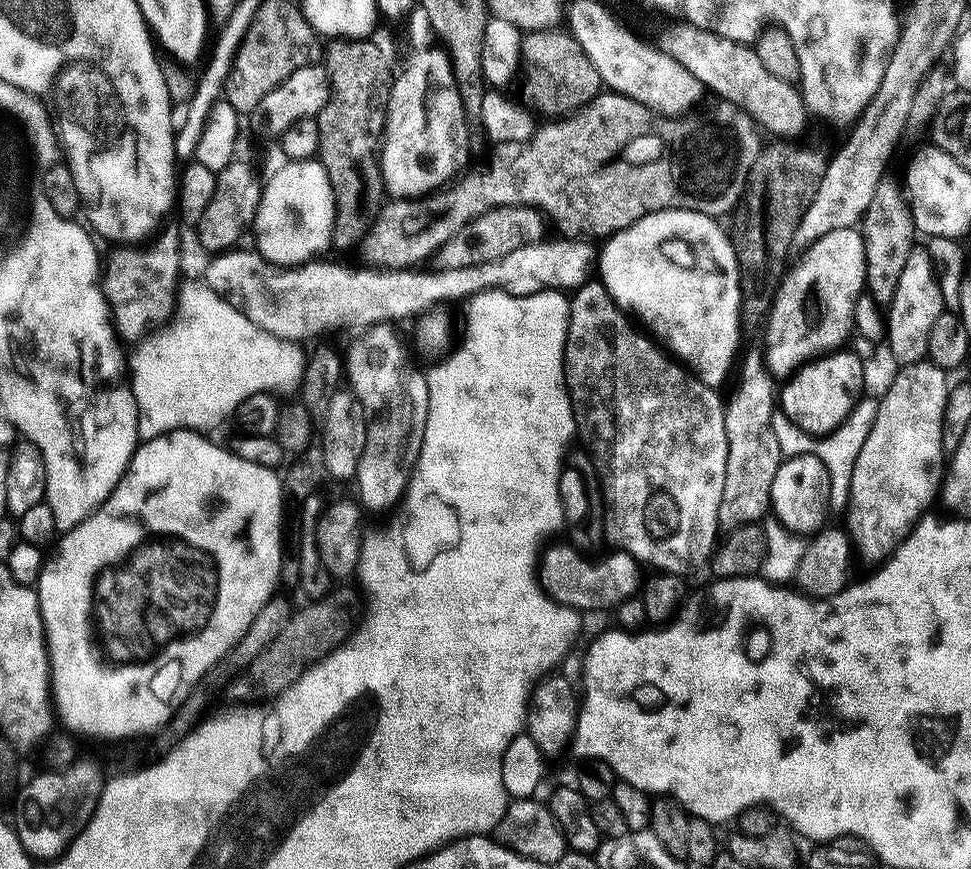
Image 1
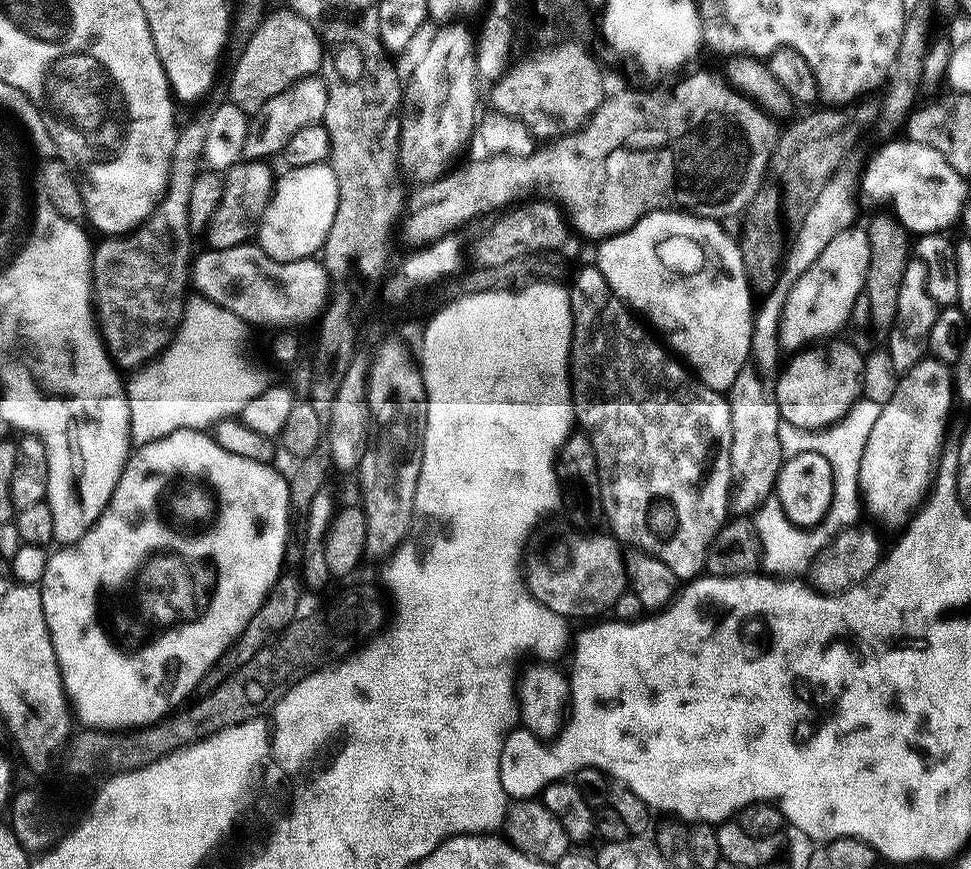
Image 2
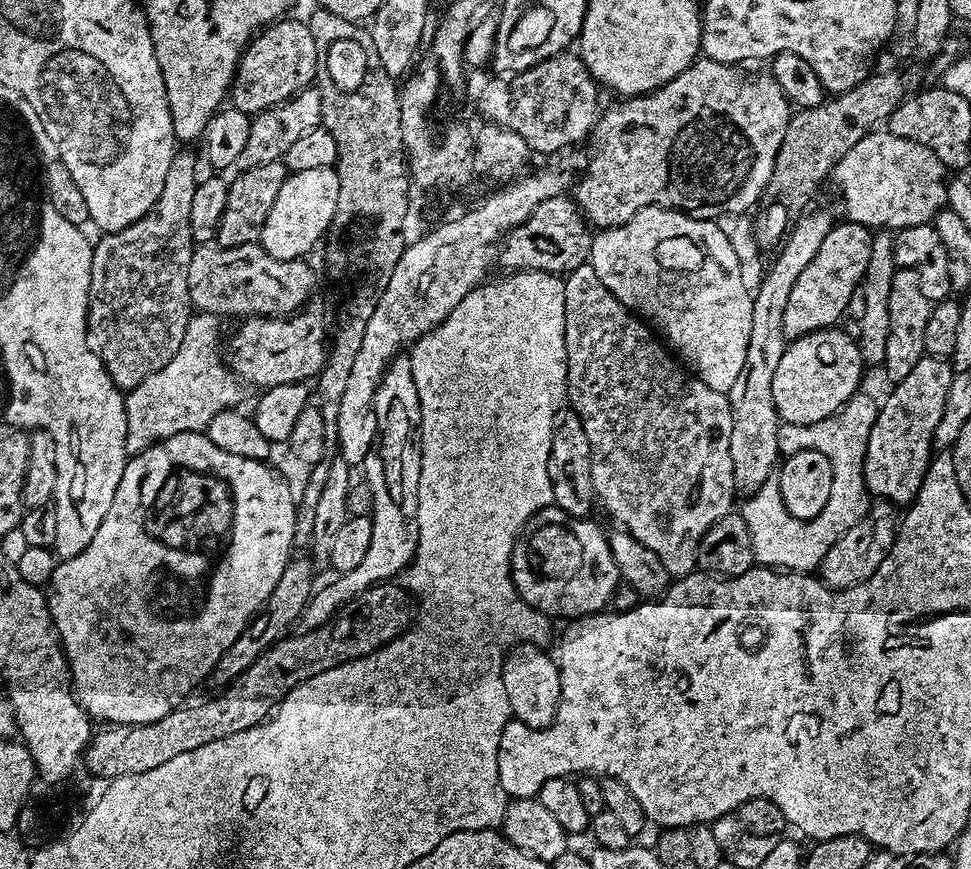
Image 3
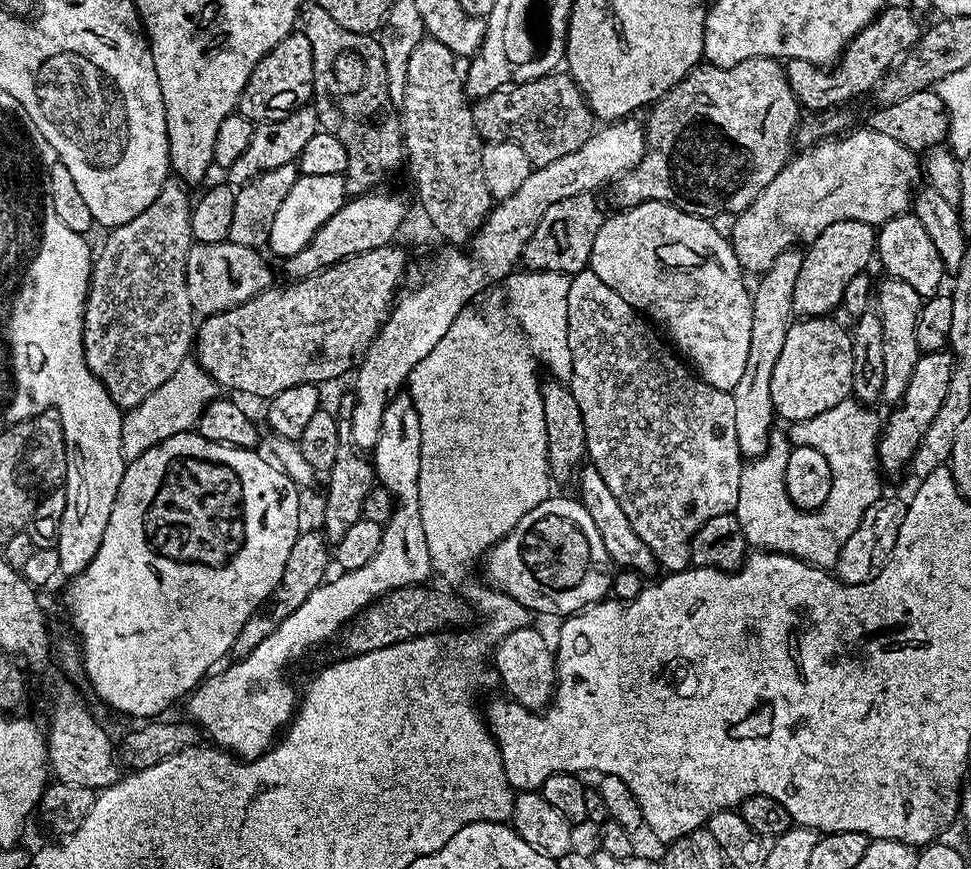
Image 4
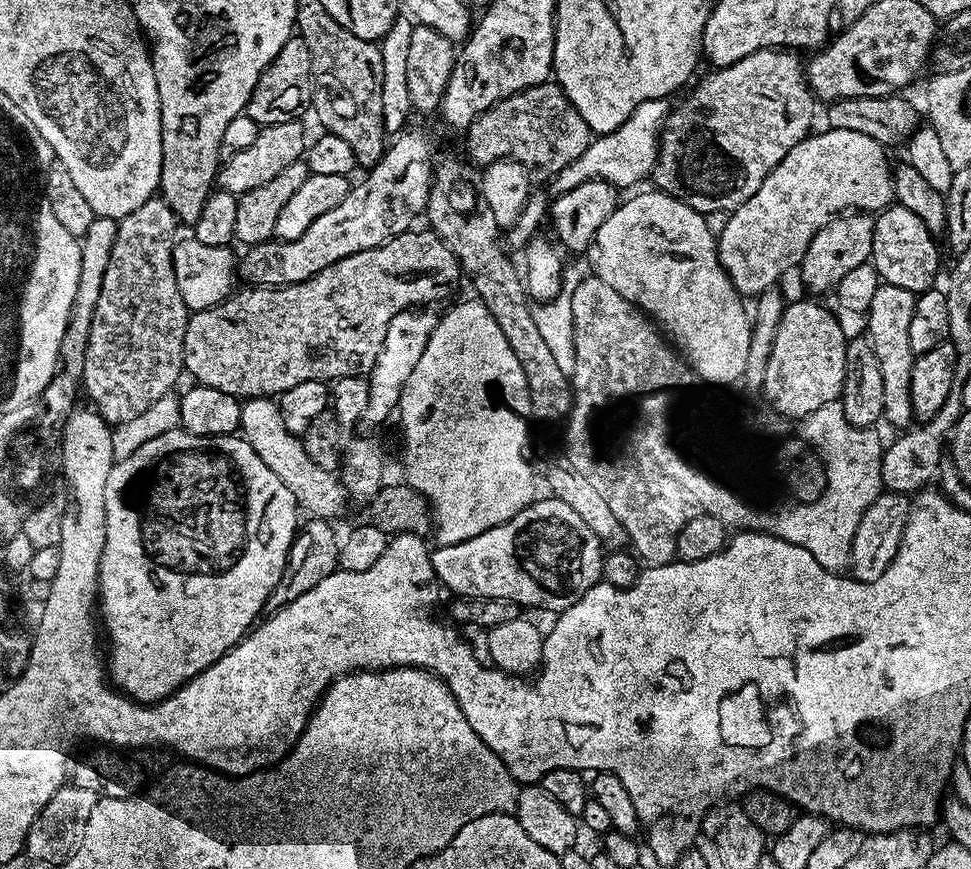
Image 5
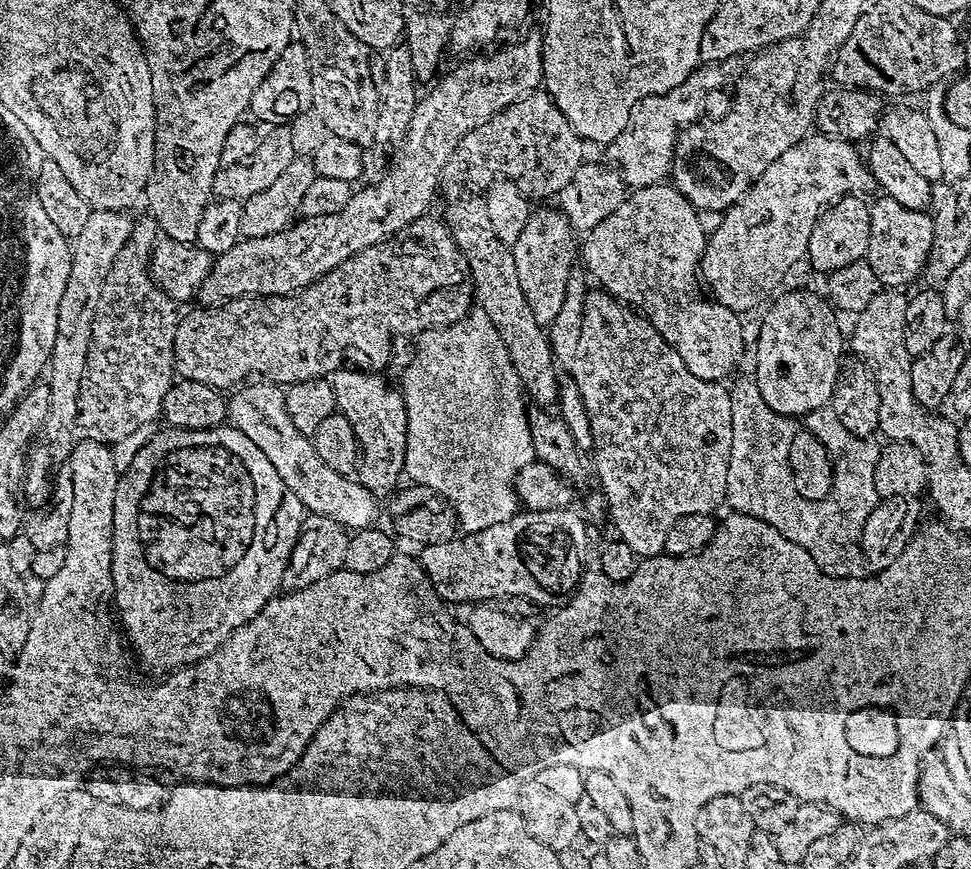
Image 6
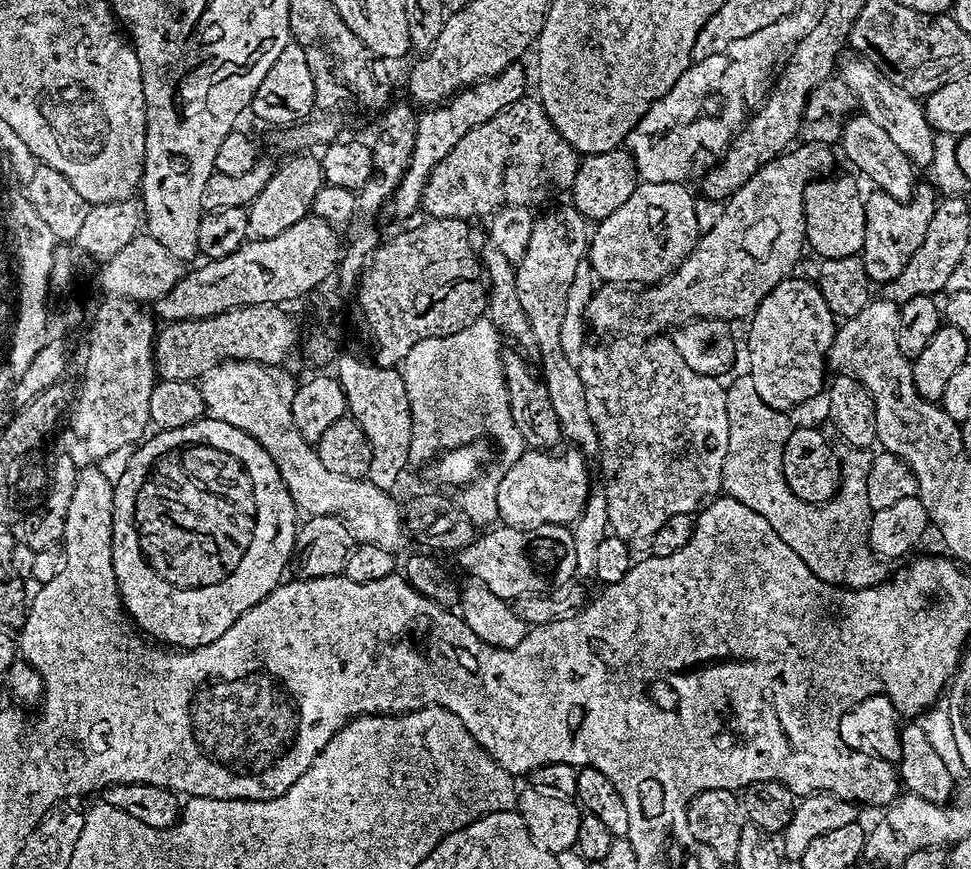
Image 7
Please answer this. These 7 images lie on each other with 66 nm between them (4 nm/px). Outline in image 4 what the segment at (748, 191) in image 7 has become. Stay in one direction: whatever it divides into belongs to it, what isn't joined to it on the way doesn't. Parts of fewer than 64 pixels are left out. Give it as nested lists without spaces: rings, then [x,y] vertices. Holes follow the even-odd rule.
[[[871,126],[858,128],[841,135],[839,138],[821,140],[815,147],[809,147],[807,150],[801,151],[801,156],[793,155],[788,163],[784,165],[784,169],[774,178],[774,182],[770,182],[770,186],[766,186],[753,199],[752,205],[737,215],[734,222],[734,234],[730,243],[745,273],[751,274],[751,272],[756,272],[755,274],[763,274],[767,268],[774,266],[774,260],[787,250],[787,248],[799,245],[801,243],[799,240],[804,240],[803,242],[815,240],[818,234],[822,234],[822,230],[831,228],[834,222],[857,220],[858,222],[866,222],[873,226],[879,226],[885,224],[887,220],[893,220],[895,216],[903,216],[909,211],[910,205],[913,203],[914,189],[917,187],[916,179],[921,179],[922,176],[921,165],[919,163],[916,165],[916,160],[918,160],[917,153],[910,151],[906,146],[902,146],[902,142],[894,142],[894,138],[889,138],[886,134],[878,134],[878,130],[874,130]]]

